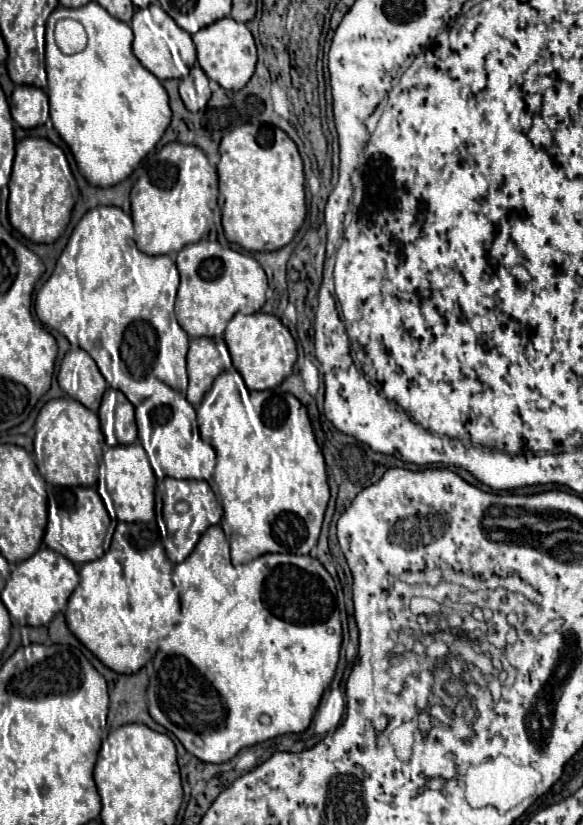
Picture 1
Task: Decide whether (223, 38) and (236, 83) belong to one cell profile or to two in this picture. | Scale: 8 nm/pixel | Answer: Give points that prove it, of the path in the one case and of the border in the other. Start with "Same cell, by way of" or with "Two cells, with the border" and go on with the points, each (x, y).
Same cell, by way of (240, 75)

